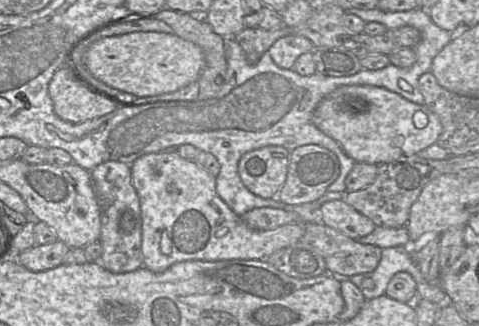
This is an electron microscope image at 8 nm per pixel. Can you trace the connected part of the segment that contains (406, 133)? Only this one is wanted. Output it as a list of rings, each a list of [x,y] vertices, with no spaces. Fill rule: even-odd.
[[[341,86],[316,107],[314,125],[334,139],[356,163],[386,164],[416,155],[437,143],[442,133],[439,117],[425,105],[418,105],[381,87]]]

